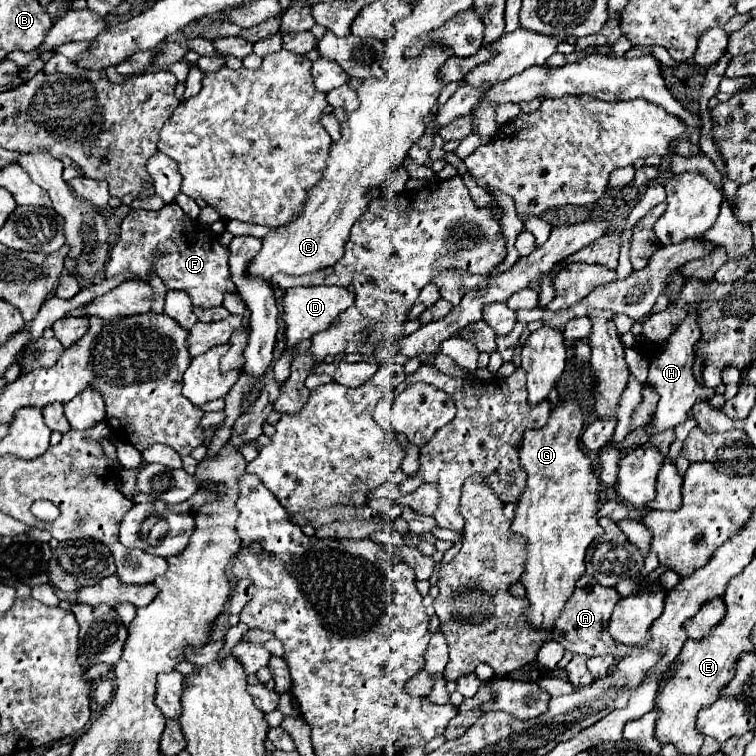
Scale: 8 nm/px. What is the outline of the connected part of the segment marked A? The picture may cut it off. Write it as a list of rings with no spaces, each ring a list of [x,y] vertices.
[[[582,575],[576,583],[576,591],[568,599],[562,615],[554,623],[552,639],[558,641],[570,653],[582,655],[608,655],[616,651],[614,639],[608,635],[608,621],[610,615],[620,601],[620,593],[612,587],[602,587],[590,575]]]

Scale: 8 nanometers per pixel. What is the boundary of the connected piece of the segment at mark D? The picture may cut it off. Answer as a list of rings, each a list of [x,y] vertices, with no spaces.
[[[290,287],[286,289],[286,295],[284,295],[286,343],[294,347],[300,339],[310,339],[314,333],[324,331],[350,305],[354,305],[354,293],[342,287]]]

